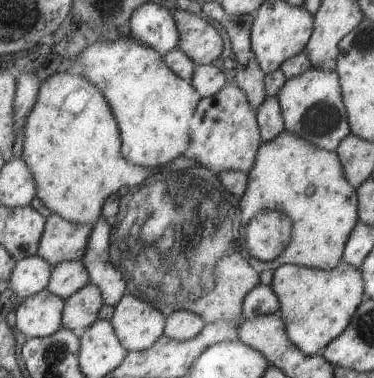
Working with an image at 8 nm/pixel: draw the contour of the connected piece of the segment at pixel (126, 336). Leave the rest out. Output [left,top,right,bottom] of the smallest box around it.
[110,292,164,351]

